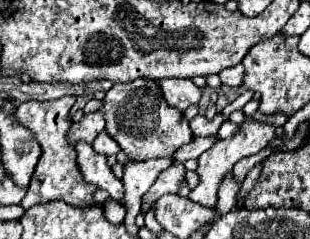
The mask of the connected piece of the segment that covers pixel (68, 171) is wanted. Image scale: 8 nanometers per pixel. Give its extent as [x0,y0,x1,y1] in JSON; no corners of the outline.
[16,96,94,210]

